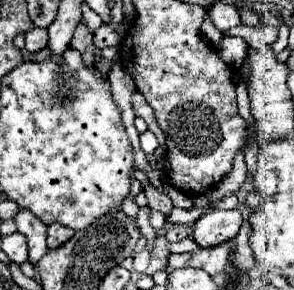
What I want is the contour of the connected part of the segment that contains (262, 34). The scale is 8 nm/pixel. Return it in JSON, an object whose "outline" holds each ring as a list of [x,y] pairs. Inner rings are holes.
{"outline":[[[240,24],[226,31],[226,36],[235,36],[245,39],[250,47],[260,48],[262,45],[271,45],[278,38],[278,28],[255,28]]]}

